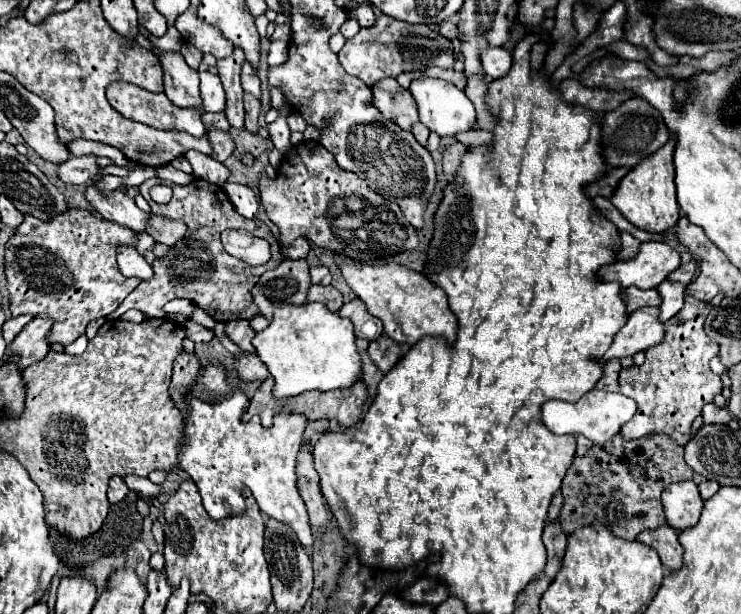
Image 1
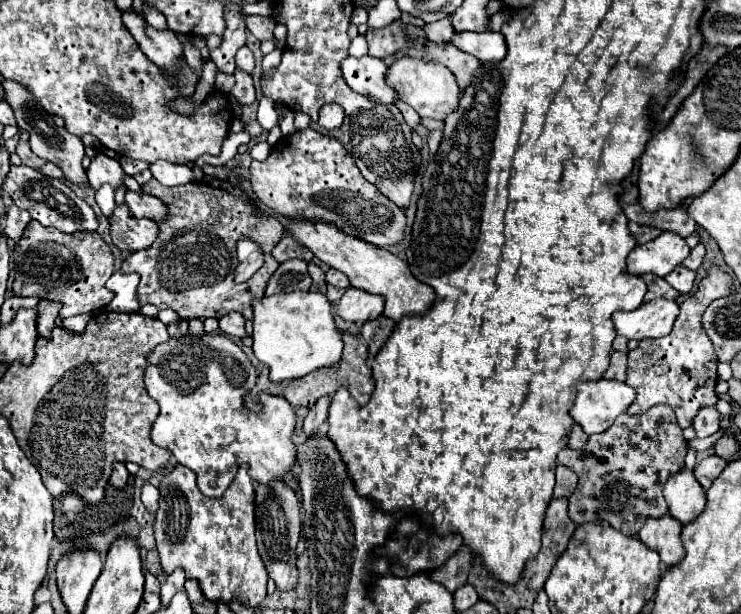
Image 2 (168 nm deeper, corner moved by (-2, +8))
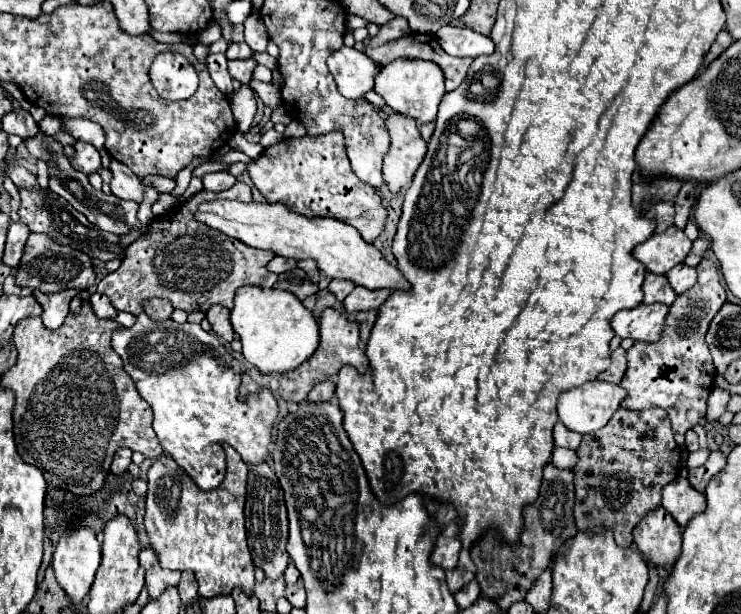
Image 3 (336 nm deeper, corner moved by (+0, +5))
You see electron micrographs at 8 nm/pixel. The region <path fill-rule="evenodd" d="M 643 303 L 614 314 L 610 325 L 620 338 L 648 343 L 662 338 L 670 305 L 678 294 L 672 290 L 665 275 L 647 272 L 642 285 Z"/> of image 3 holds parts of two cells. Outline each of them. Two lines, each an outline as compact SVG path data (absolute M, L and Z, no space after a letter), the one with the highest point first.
M647 272L642 285L643 303L662 303L669 306L674 303L678 294L672 290L665 275L656 275Z
M642 303L632 309L616 312L610 325L622 339L654 343L662 338L669 311L669 306L662 303Z

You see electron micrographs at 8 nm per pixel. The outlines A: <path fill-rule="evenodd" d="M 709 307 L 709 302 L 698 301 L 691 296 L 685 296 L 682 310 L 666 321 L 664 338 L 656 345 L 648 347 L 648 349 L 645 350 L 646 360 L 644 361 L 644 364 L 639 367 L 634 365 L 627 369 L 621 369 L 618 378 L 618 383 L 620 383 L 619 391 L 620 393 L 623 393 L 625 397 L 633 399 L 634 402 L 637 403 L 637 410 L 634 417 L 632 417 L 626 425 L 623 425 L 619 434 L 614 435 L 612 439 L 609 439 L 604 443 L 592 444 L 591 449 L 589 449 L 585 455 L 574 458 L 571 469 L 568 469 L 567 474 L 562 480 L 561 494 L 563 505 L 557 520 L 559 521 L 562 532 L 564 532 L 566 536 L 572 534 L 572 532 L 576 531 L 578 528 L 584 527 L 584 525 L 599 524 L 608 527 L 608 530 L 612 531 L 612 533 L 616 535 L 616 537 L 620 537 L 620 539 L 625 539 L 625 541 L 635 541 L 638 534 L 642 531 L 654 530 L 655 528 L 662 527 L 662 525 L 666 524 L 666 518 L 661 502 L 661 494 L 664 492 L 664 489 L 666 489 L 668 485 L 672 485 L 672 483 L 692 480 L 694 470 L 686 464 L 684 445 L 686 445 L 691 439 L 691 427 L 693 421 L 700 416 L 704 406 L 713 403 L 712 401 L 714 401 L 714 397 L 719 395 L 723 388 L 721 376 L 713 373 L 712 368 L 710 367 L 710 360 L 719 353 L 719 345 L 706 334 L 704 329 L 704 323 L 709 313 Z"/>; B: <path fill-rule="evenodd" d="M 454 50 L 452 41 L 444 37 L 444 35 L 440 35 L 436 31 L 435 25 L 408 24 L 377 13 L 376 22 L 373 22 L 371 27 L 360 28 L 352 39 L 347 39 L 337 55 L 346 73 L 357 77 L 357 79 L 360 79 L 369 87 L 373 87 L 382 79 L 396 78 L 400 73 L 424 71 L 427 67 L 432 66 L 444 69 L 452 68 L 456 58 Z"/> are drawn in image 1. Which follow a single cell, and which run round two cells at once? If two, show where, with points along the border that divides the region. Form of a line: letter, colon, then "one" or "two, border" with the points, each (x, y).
A: two, border (618, 434), (625, 441), (634, 441), (658, 433), (683, 446)
B: one

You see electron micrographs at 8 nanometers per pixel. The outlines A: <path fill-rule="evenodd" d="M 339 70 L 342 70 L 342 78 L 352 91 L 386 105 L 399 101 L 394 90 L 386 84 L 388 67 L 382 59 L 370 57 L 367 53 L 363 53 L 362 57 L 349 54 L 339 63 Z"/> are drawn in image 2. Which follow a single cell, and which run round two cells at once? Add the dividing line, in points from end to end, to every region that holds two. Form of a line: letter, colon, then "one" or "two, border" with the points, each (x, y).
A: one

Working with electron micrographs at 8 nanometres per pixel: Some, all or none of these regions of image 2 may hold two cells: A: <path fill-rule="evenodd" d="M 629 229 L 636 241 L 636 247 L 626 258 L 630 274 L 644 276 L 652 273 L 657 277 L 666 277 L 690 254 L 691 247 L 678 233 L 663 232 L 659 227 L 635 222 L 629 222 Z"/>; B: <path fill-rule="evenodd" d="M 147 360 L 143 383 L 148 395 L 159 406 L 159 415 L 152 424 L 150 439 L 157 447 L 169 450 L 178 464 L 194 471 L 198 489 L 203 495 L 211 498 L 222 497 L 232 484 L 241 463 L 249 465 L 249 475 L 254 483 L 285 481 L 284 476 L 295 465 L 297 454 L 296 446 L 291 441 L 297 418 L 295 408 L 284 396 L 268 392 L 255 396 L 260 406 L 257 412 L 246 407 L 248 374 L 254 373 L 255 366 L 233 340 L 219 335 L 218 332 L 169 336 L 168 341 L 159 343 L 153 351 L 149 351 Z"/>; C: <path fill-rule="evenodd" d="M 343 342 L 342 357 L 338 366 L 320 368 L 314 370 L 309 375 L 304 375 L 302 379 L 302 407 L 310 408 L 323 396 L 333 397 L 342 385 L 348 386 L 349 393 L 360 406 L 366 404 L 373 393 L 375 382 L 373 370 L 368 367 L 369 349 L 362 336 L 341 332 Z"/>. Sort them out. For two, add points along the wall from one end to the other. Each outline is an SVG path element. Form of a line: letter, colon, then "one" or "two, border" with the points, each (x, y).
A: two, border (663, 232), (650, 240), (636, 244)
B: one
C: one

